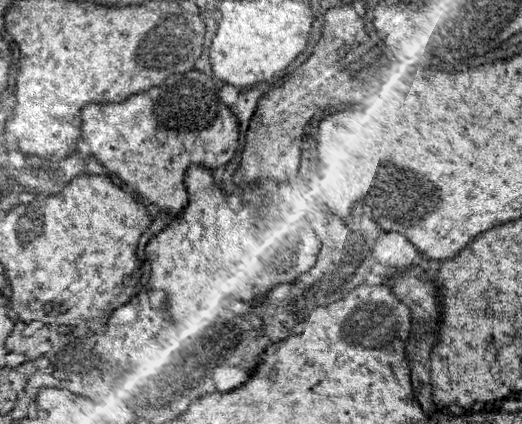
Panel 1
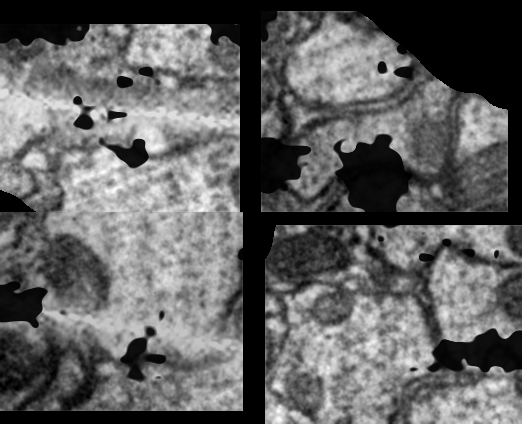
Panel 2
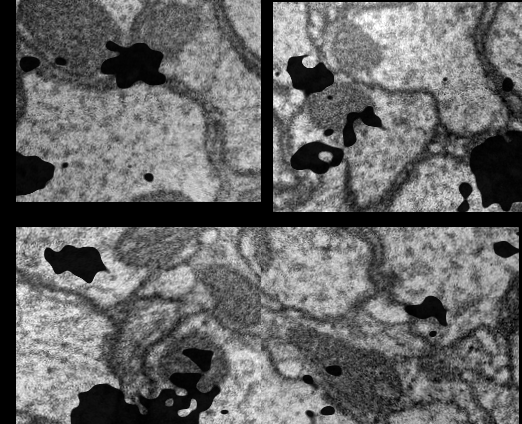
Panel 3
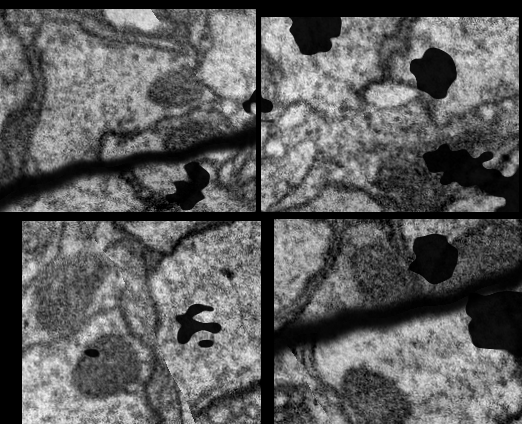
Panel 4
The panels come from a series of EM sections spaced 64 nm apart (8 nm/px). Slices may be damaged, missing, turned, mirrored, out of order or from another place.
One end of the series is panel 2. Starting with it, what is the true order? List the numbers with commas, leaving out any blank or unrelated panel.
2, 1, 3, 4

